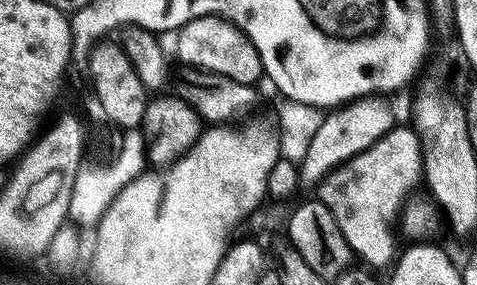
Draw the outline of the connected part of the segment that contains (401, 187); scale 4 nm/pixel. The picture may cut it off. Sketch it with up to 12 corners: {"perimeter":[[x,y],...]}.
{"perimeter":[[396,125],[318,184],[353,256],[393,266],[424,151]]}

